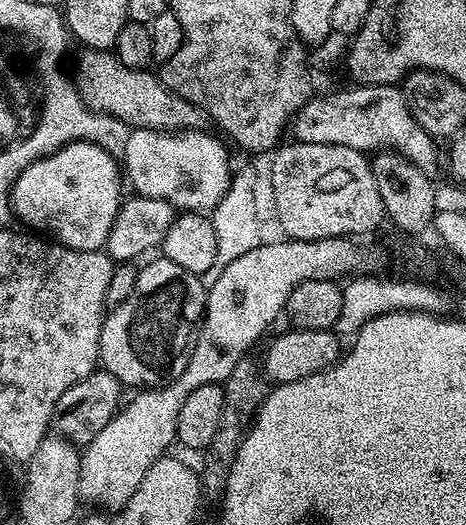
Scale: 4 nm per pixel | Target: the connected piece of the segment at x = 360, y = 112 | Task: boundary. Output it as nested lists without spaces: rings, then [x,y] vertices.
[[[359,85],[344,93],[334,93],[331,97],[311,96],[304,107],[294,116],[292,135],[300,143],[324,143],[343,145],[369,154],[371,151],[403,153],[416,167],[431,175],[437,174],[438,149],[435,138],[431,137],[420,123],[410,114],[408,103],[398,85]]]

